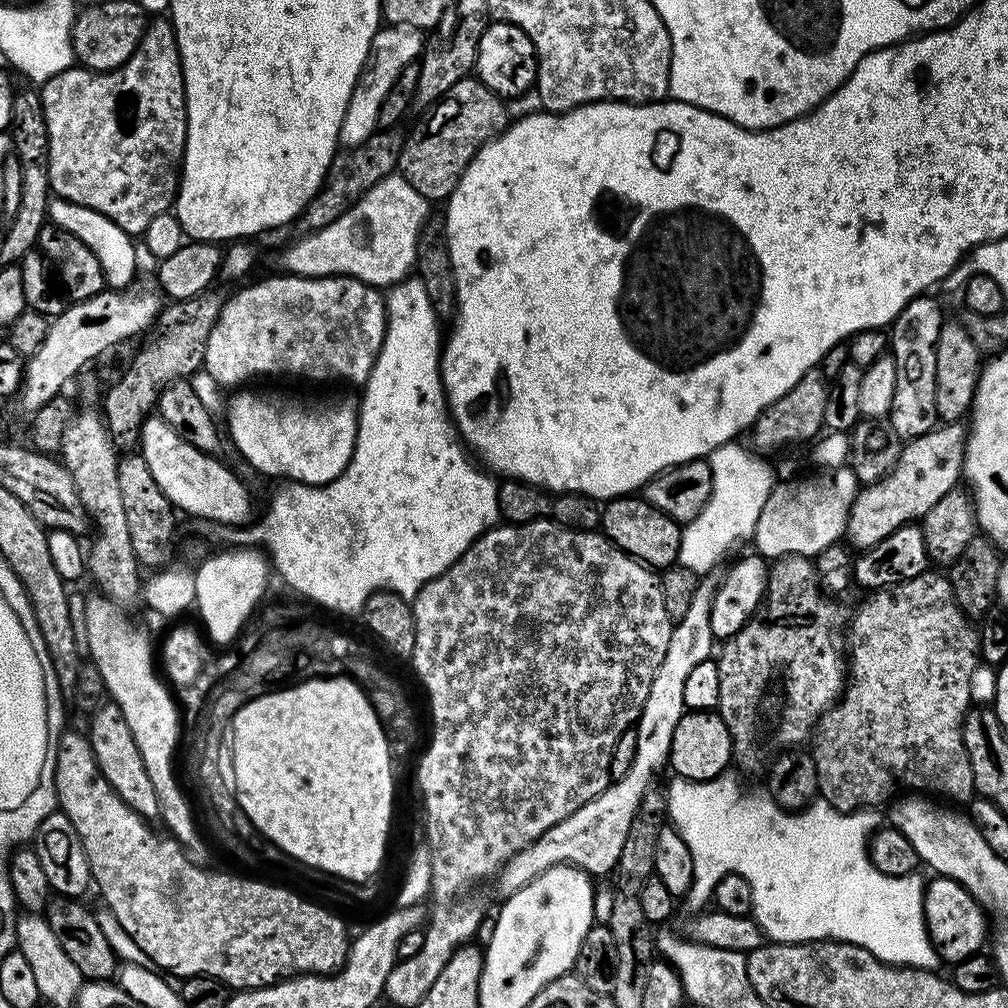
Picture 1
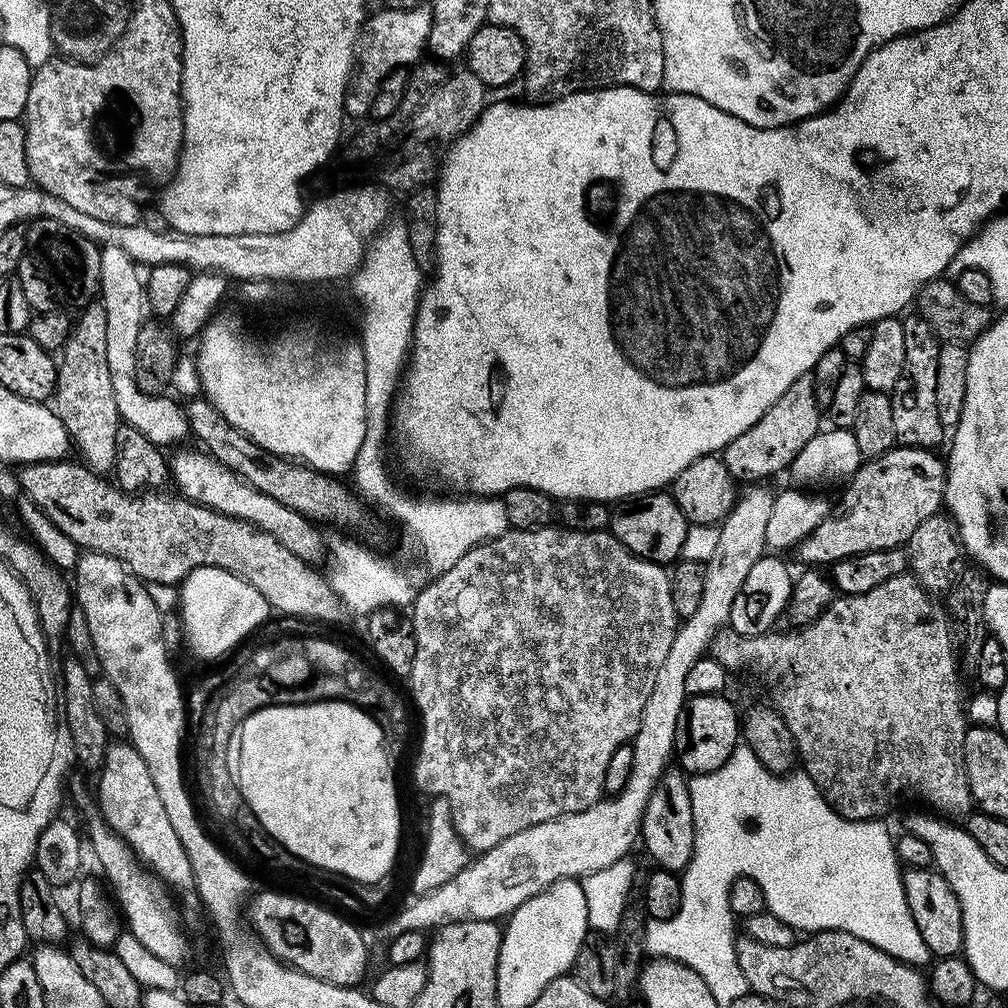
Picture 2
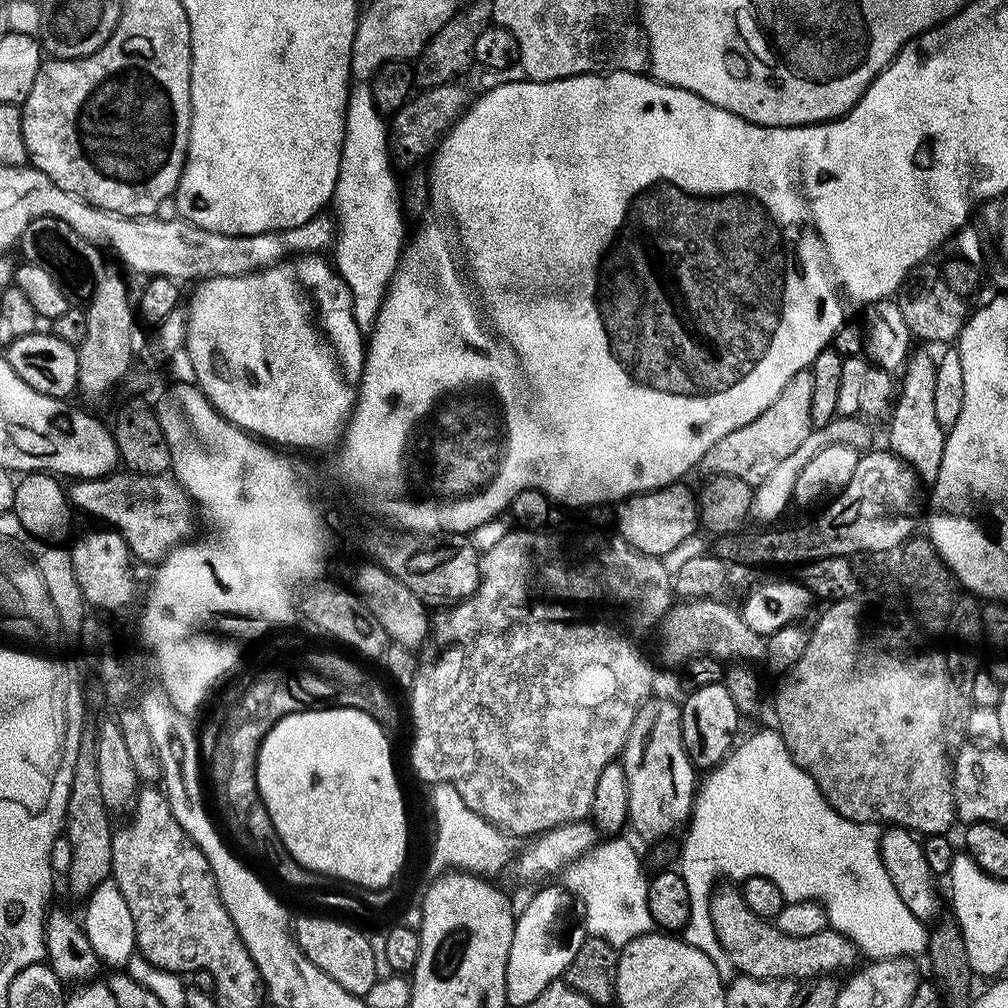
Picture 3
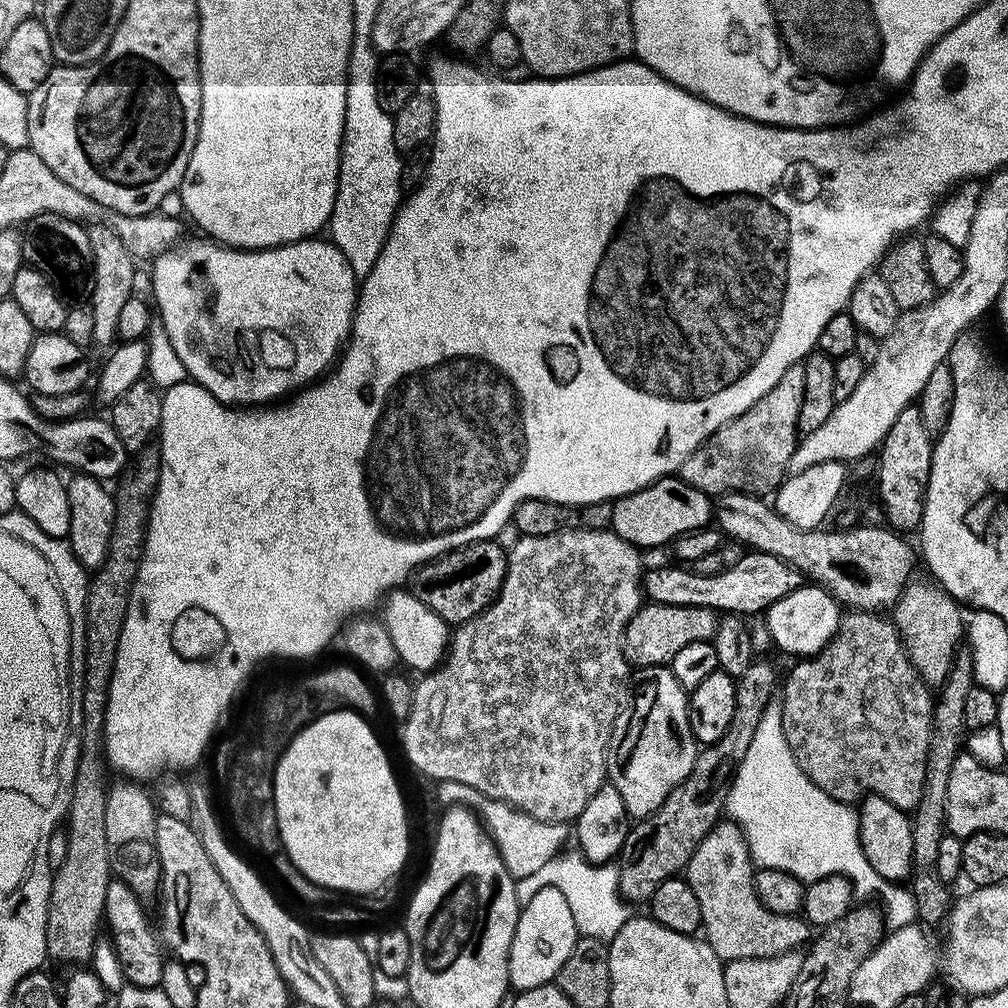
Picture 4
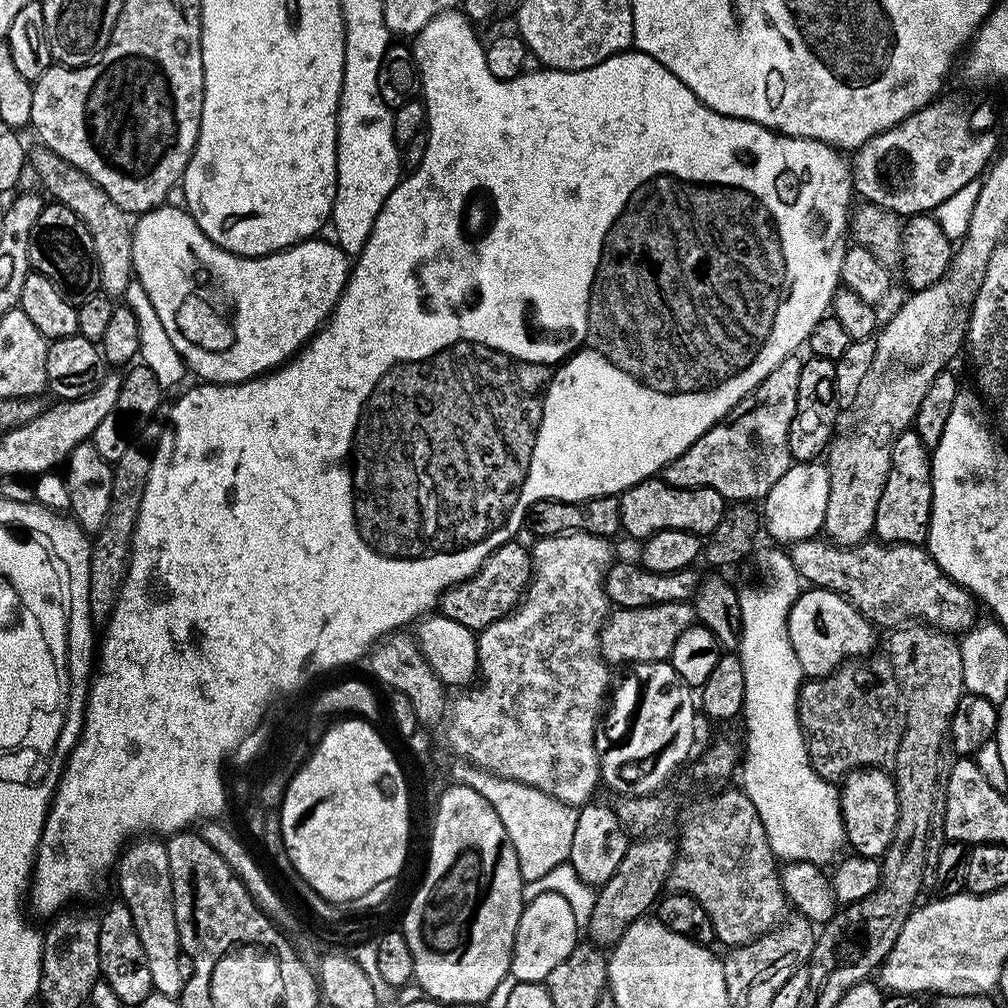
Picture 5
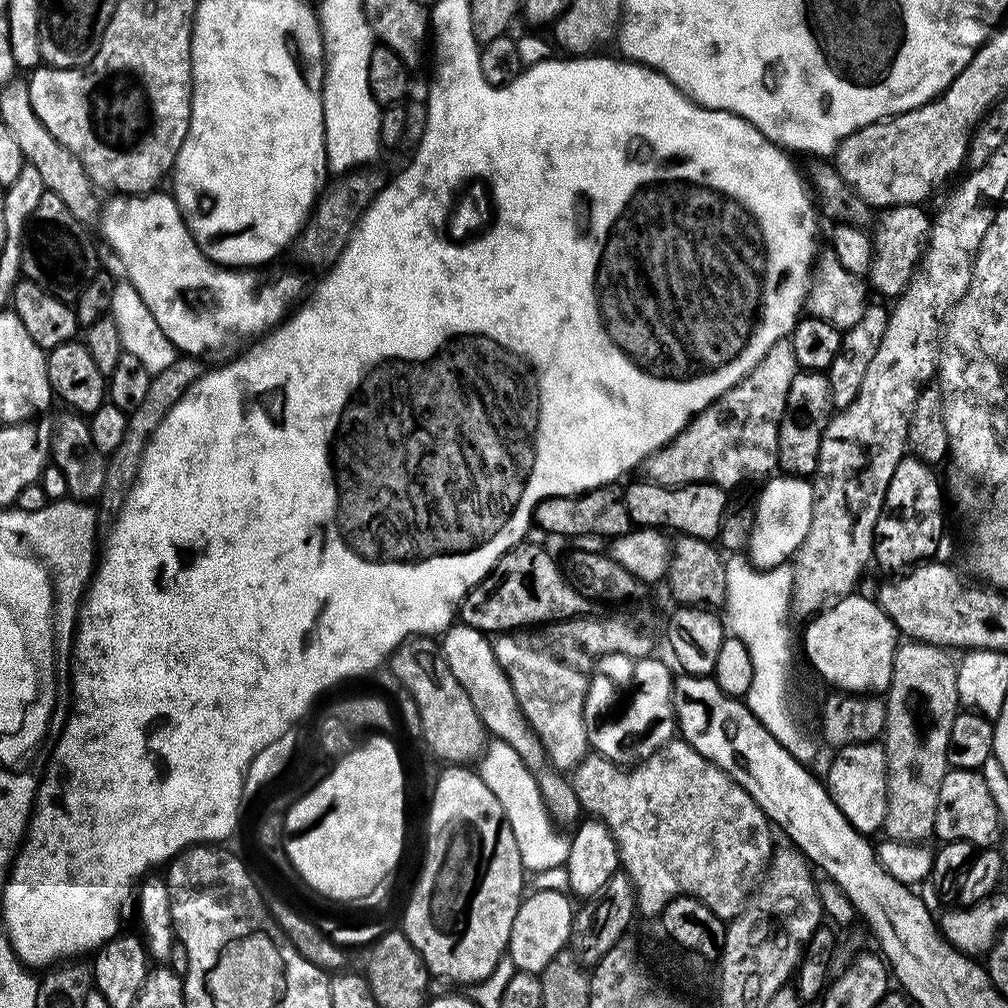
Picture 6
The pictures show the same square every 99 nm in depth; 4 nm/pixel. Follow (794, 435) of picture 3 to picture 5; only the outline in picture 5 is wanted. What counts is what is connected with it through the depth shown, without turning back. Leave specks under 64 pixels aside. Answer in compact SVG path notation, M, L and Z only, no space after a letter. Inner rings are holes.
M796 354L778 362L738 406L662 469L662 479L671 488L718 490L728 502L763 501L774 490L774 482L794 463L788 439L790 422L794 422L794 410L798 406L798 378L803 365L804 360Z

